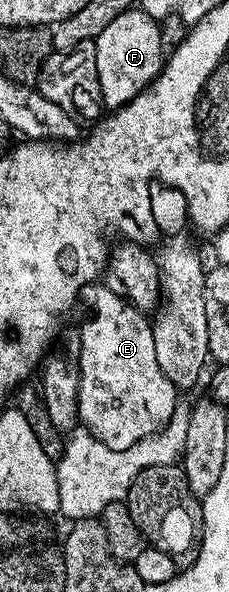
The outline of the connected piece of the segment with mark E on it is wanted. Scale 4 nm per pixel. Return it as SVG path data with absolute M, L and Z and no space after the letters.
M95 283L86 286L84 290L84 301L87 301L95 313L87 319L82 325L82 334L78 337L78 354L76 360L79 365L79 403L78 403L78 420L83 426L94 436L99 438L106 446L114 451L124 451L128 447L134 446L140 439L150 437L156 432L161 432L163 426L170 421L172 414L178 408L176 396L178 396L177 388L164 377L164 372L161 371L157 362L155 344L153 342L153 324L151 318L147 316L143 310L138 309L130 301L126 300L122 294L118 293L109 284Z

